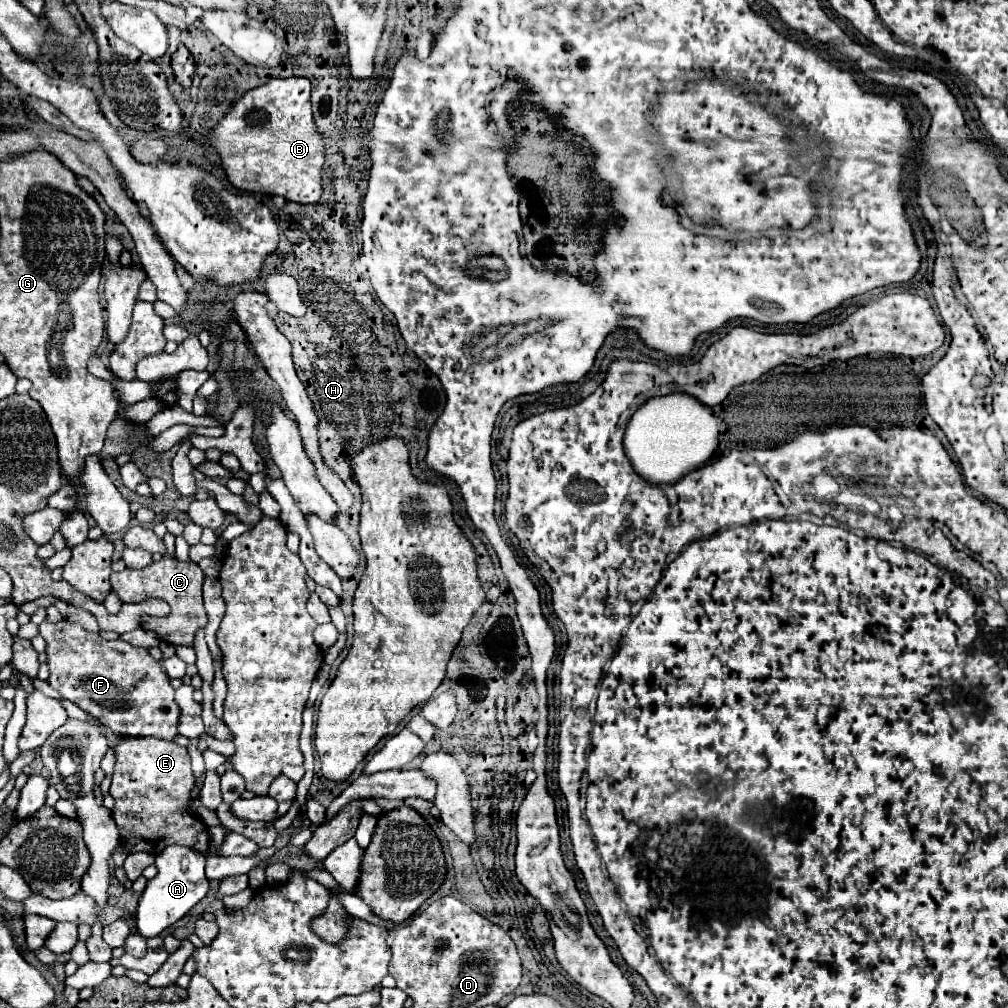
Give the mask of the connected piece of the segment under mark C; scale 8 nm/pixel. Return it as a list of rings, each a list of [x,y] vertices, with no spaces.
[[[163,556],[159,562],[151,562],[143,570],[125,568],[123,572],[113,572],[111,574],[111,586],[119,594],[121,602],[139,604],[141,600],[151,598],[151,596],[167,600],[171,606],[171,614],[165,618],[145,616],[141,620],[143,628],[155,630],[163,642],[169,642],[173,646],[193,646],[195,632],[199,628],[207,626],[207,612],[203,608],[203,596],[201,596],[203,594],[201,592],[203,578],[205,578],[205,574],[197,564],[177,560],[175,556]]]

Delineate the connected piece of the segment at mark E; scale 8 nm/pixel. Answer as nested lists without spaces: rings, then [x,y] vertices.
[[[125,738],[115,746],[117,762],[111,782],[115,806],[111,816],[119,828],[119,848],[125,854],[149,852],[157,856],[171,844],[193,848],[205,854],[209,850],[209,834],[205,822],[189,812],[195,774],[185,746],[155,738]]]

